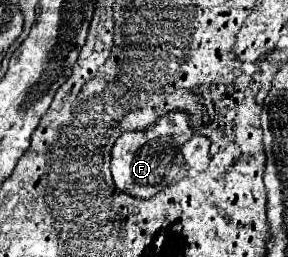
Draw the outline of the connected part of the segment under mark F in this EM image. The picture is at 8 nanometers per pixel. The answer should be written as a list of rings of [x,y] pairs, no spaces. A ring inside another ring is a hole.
[[[172,110],[142,130],[122,132],[112,148],[112,178],[116,188],[136,198],[152,198],[164,190],[184,166],[184,156],[180,150],[192,134],[190,112],[186,110]]]

